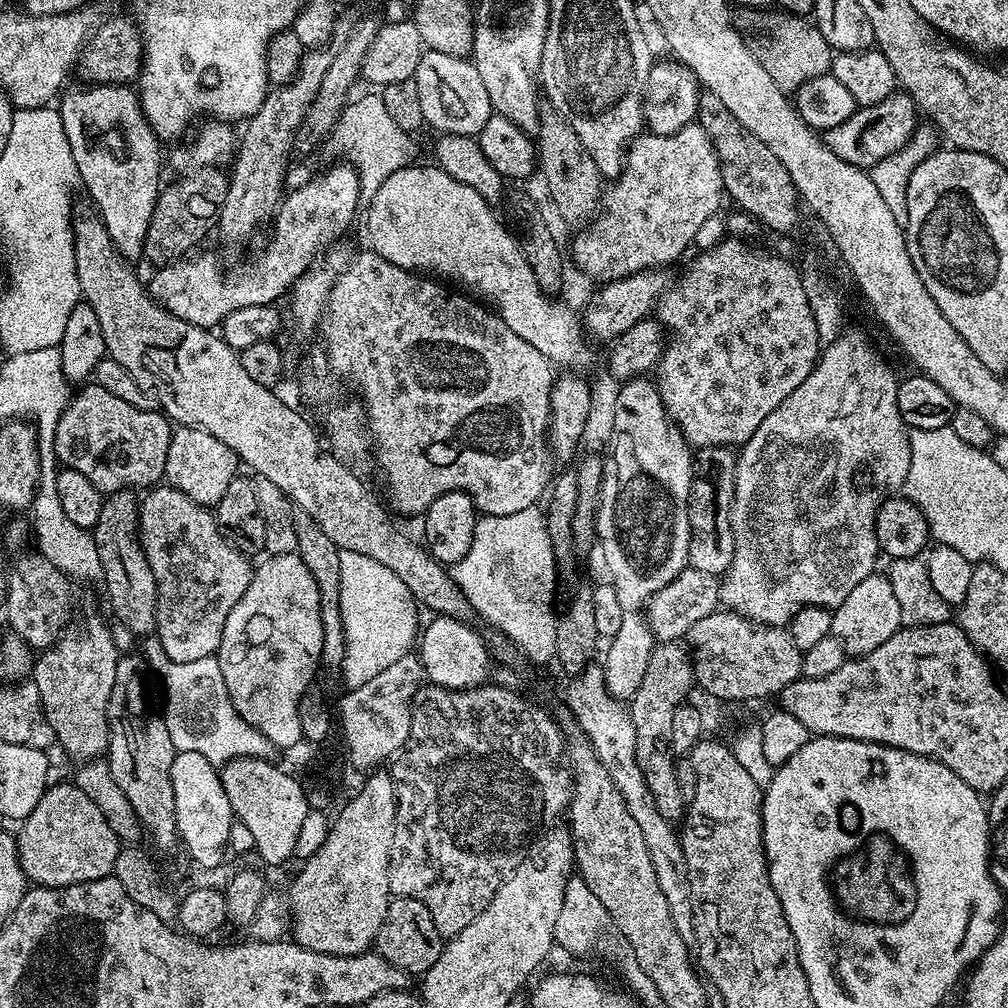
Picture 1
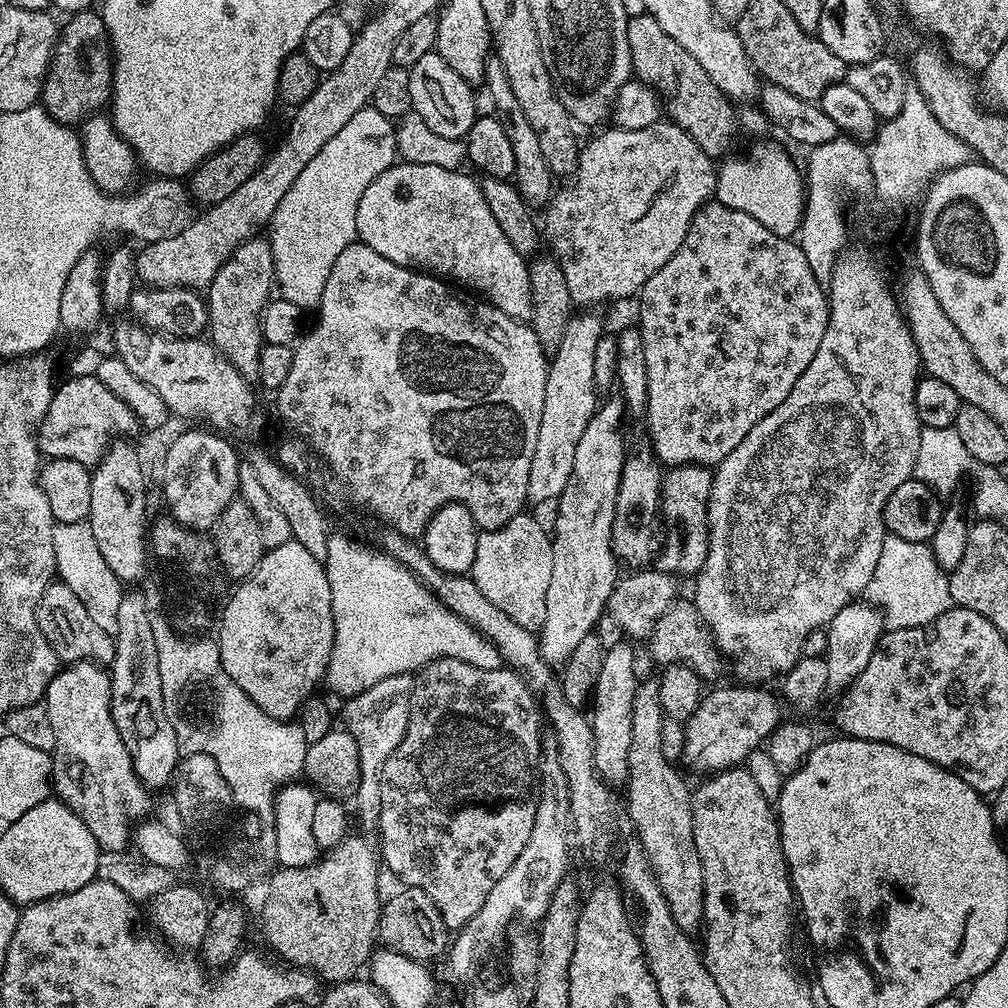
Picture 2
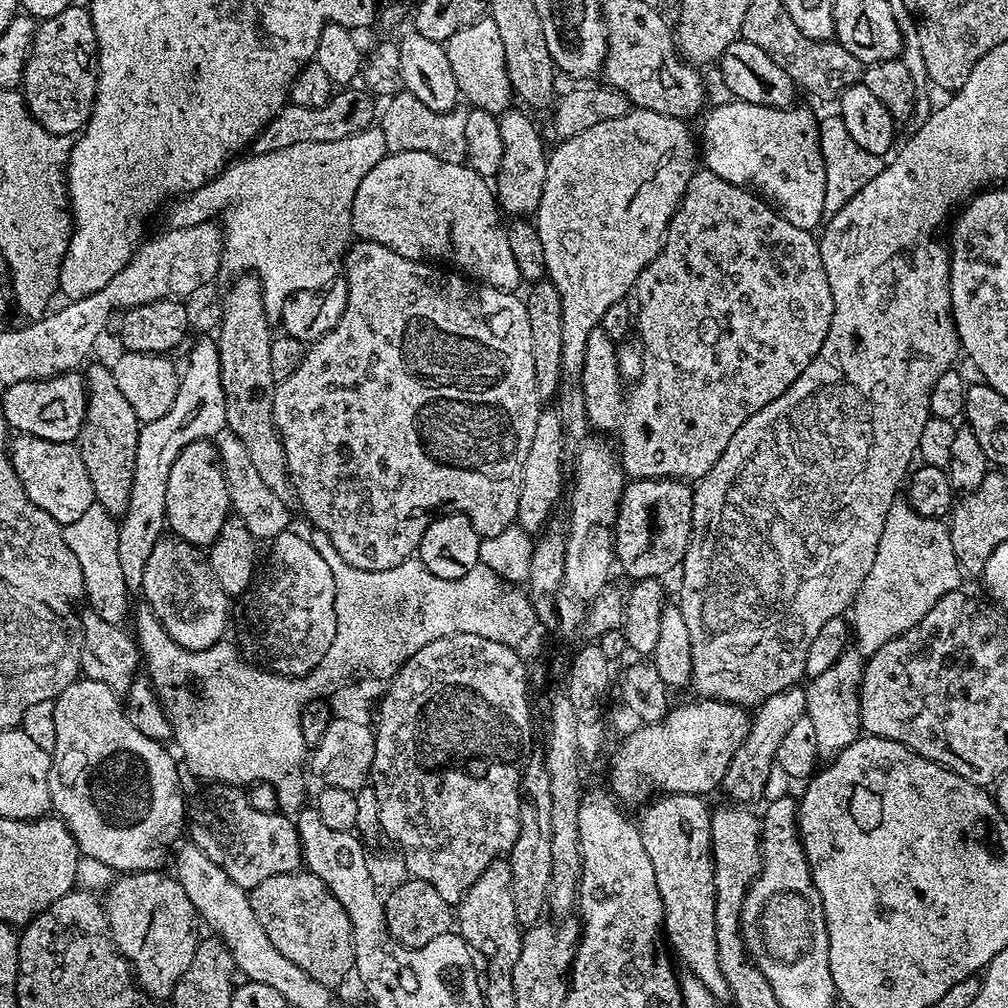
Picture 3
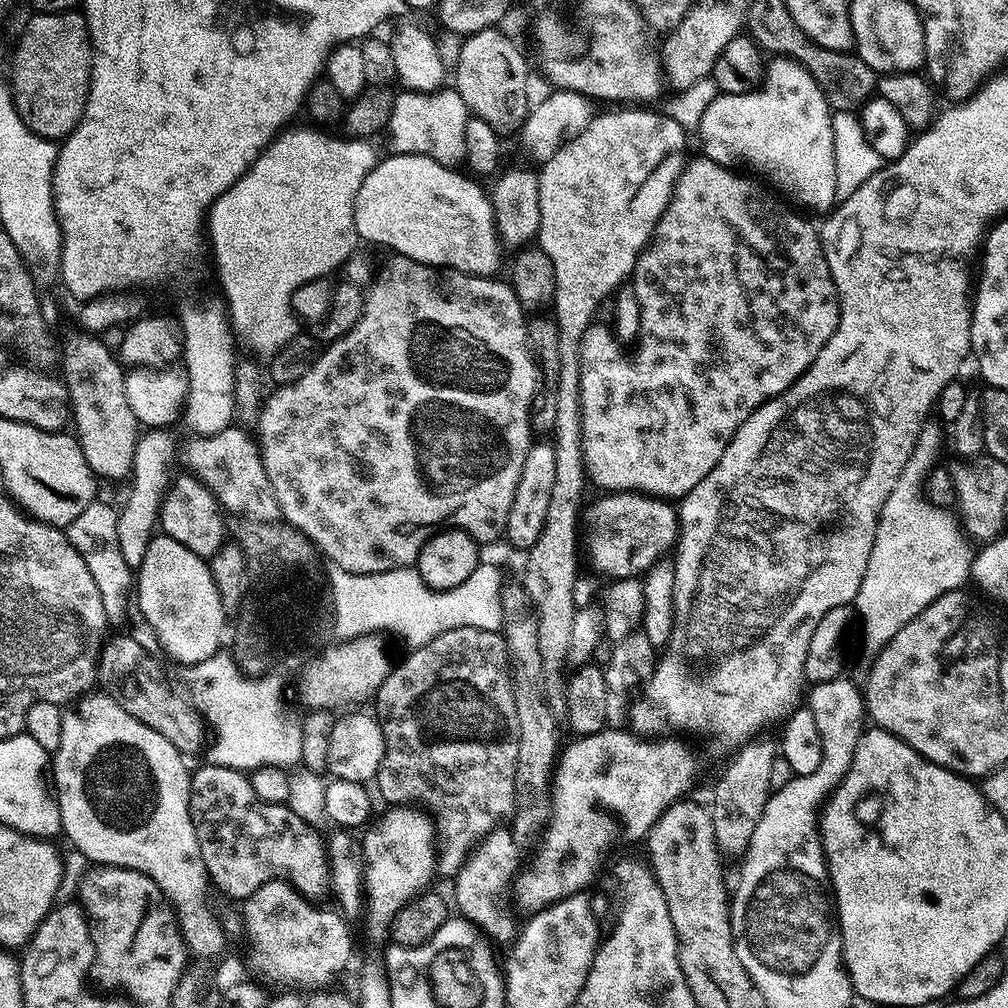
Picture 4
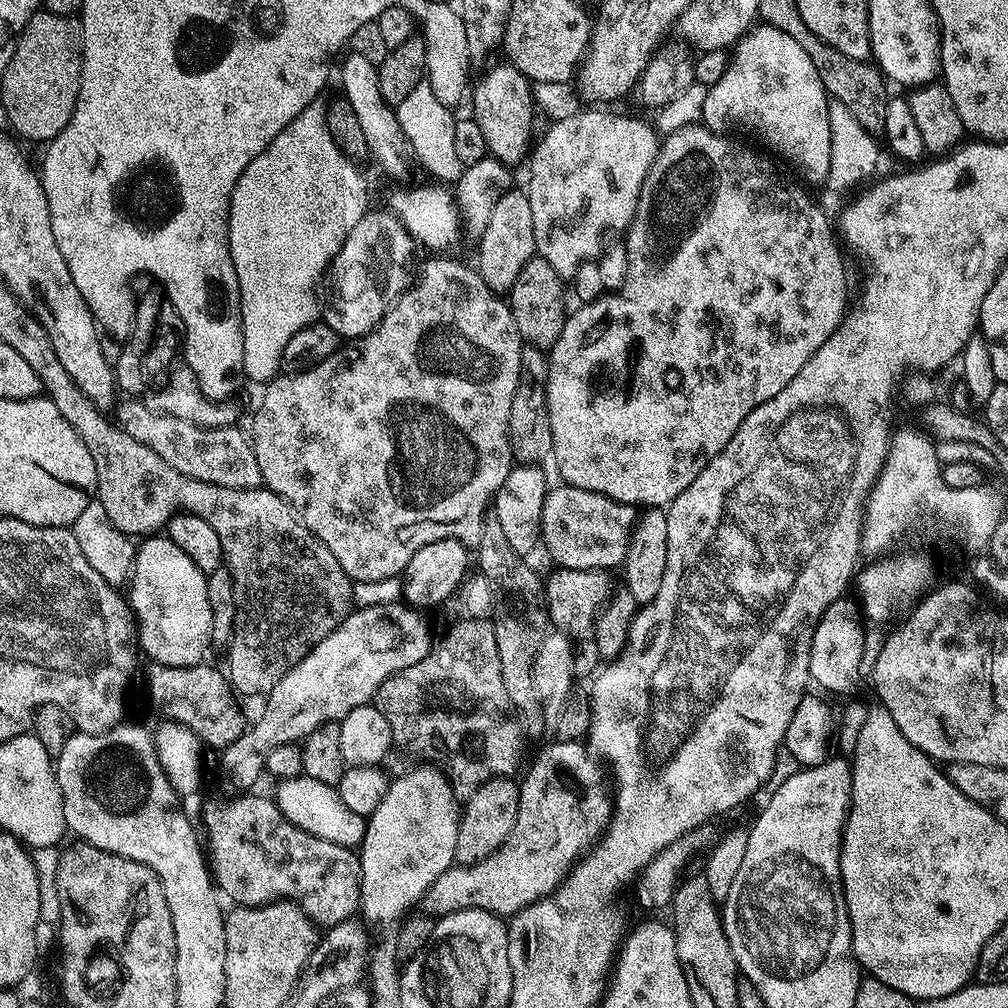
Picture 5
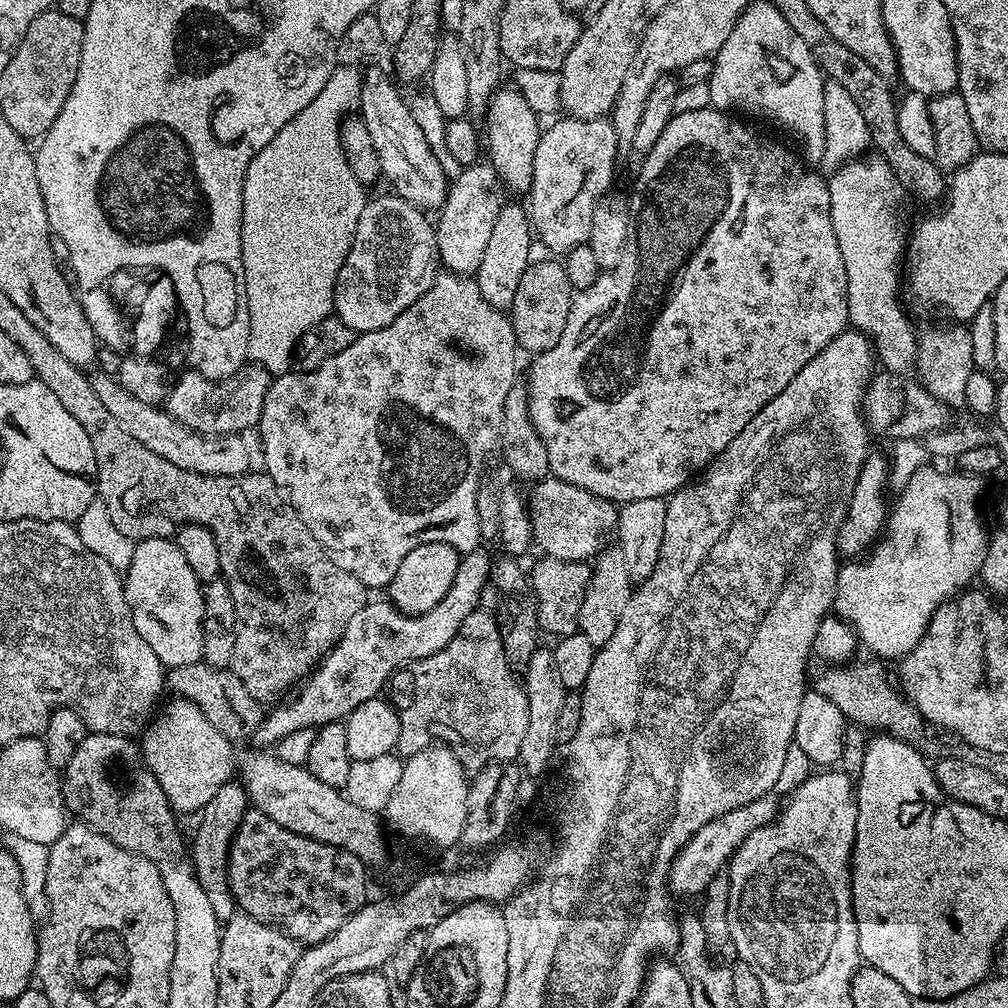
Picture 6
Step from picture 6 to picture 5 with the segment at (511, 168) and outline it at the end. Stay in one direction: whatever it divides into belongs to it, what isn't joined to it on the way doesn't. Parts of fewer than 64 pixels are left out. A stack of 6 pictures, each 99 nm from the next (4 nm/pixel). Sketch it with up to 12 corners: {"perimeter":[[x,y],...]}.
{"perimeter":[[496,64],[470,92],[488,155],[529,153],[534,88]]}

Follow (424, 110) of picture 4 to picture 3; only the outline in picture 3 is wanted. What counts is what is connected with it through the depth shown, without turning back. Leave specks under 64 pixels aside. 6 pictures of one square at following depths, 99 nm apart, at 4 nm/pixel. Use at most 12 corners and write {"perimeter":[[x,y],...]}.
{"perimeter":[[406,90],[380,114],[389,153],[466,159],[466,110]]}

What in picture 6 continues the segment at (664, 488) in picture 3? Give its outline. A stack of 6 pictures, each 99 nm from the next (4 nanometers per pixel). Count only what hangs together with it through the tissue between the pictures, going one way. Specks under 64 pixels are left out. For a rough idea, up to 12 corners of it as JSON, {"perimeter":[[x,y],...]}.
{"perimeter":[[547,475],[527,493],[535,547],[591,561],[617,505]]}

